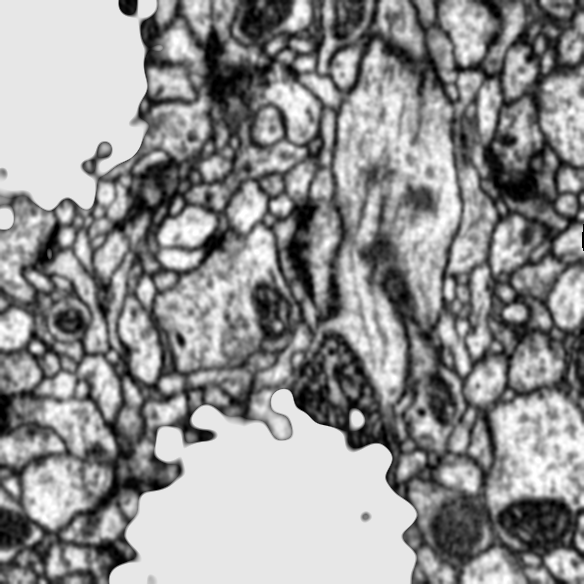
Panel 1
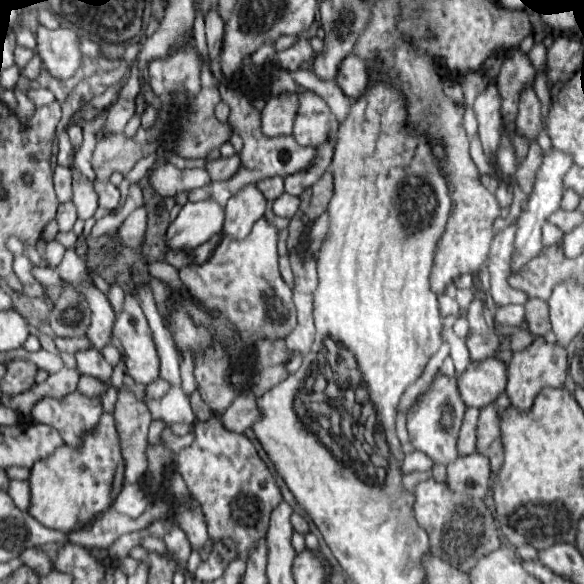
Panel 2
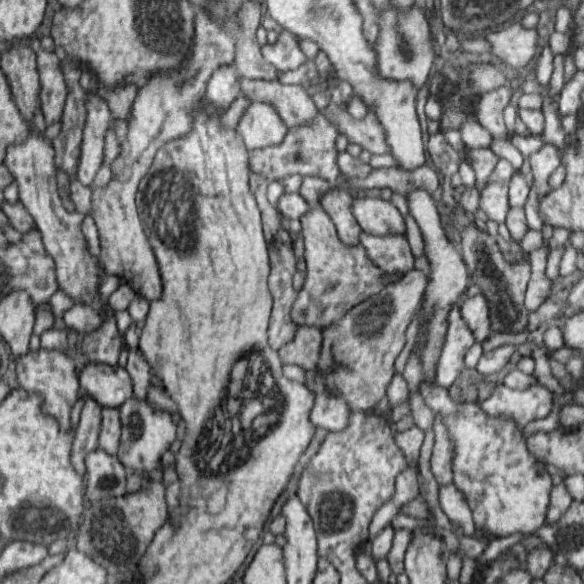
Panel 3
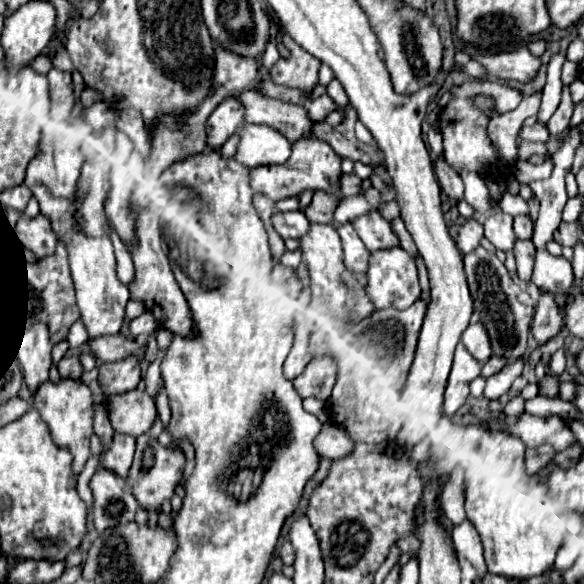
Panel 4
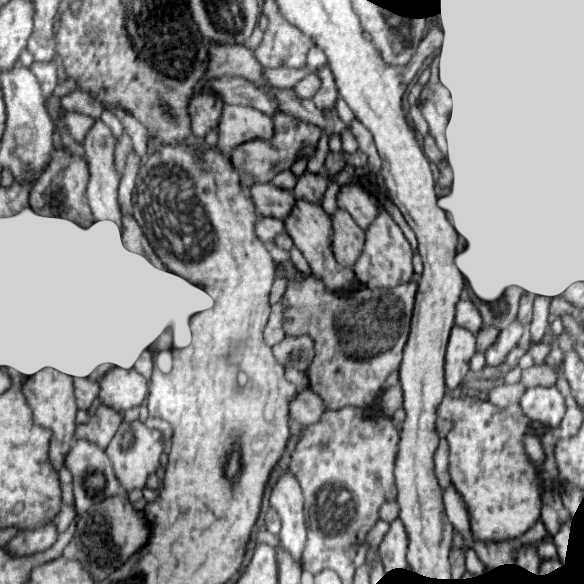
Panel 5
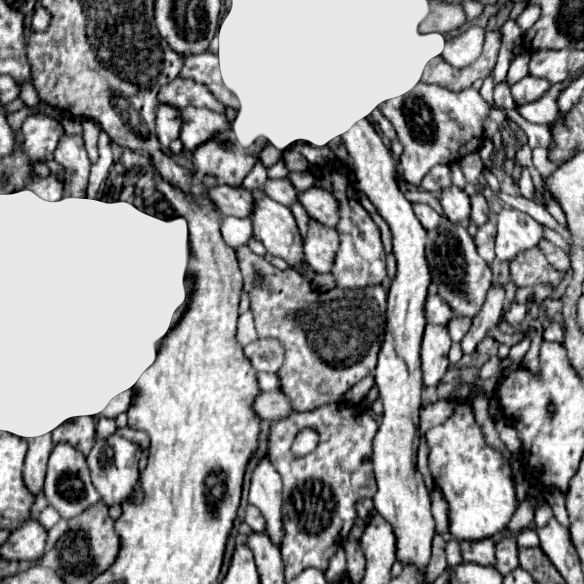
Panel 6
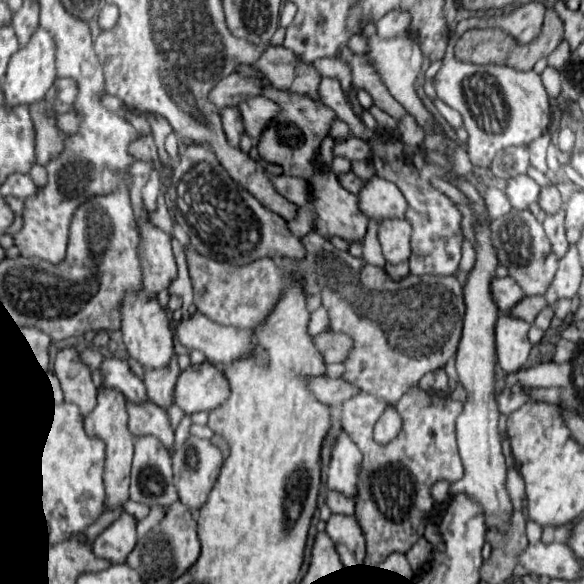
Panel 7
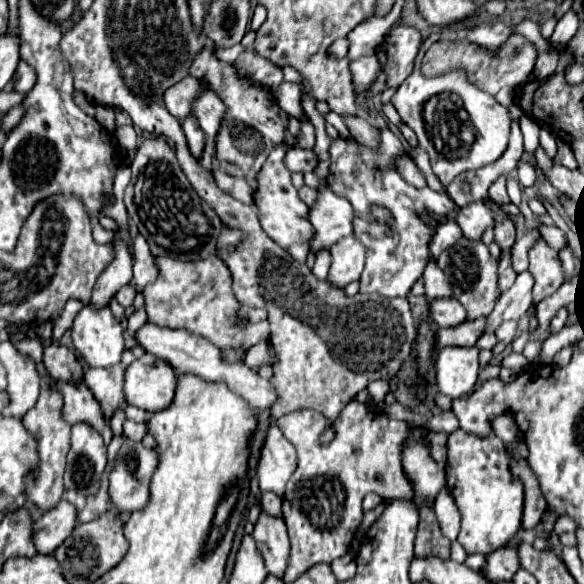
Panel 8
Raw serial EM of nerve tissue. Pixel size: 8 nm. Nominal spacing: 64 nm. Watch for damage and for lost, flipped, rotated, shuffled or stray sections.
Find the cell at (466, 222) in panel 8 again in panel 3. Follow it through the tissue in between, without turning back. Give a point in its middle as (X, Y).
(495, 196)

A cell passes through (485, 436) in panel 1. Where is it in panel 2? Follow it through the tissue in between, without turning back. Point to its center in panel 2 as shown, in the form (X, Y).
(488, 430)

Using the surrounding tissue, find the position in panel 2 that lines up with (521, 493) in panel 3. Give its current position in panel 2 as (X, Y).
(62, 493)

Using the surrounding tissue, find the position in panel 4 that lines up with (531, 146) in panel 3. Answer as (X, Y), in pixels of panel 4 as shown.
(541, 174)

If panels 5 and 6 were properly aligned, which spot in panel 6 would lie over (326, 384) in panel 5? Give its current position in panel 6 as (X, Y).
(303, 384)

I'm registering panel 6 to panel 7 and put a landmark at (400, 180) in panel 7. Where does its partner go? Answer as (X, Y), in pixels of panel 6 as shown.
(329, 193)

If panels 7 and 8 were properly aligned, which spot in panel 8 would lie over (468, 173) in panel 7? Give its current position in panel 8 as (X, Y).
(427, 193)

